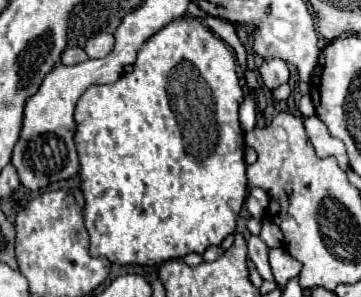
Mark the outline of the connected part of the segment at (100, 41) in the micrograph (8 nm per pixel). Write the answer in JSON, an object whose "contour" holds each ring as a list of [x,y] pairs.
{"contour":[[[99,33],[95,37],[91,37],[85,45],[85,51],[89,57],[105,57],[107,53],[111,53],[111,49],[115,47],[115,37],[111,33]]]}

